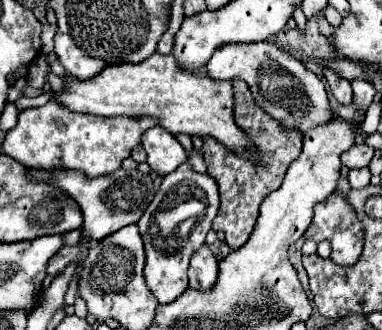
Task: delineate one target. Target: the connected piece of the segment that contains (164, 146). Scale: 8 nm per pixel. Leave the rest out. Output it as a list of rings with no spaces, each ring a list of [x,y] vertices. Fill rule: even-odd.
[[[162,127],[148,129],[142,135],[142,145],[148,153],[148,165],[152,167],[154,173],[160,173],[162,177],[172,173],[188,159],[188,153],[178,143],[178,139],[172,133],[164,131]]]

